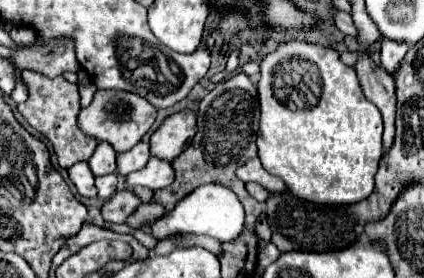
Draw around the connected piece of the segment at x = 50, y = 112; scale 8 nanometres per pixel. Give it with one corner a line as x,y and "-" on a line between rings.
32,70
22,72
22,80
26,82
30,96
24,104
18,104
18,112
28,120
30,126
34,126
38,132
42,132
48,142
54,146
54,152
58,156
58,164
62,168
70,168
76,162
88,160
96,148
96,140
80,132
76,116
80,112
80,96
78,96
78,86
66,82
62,76
58,78
44,78
42,74
36,74

